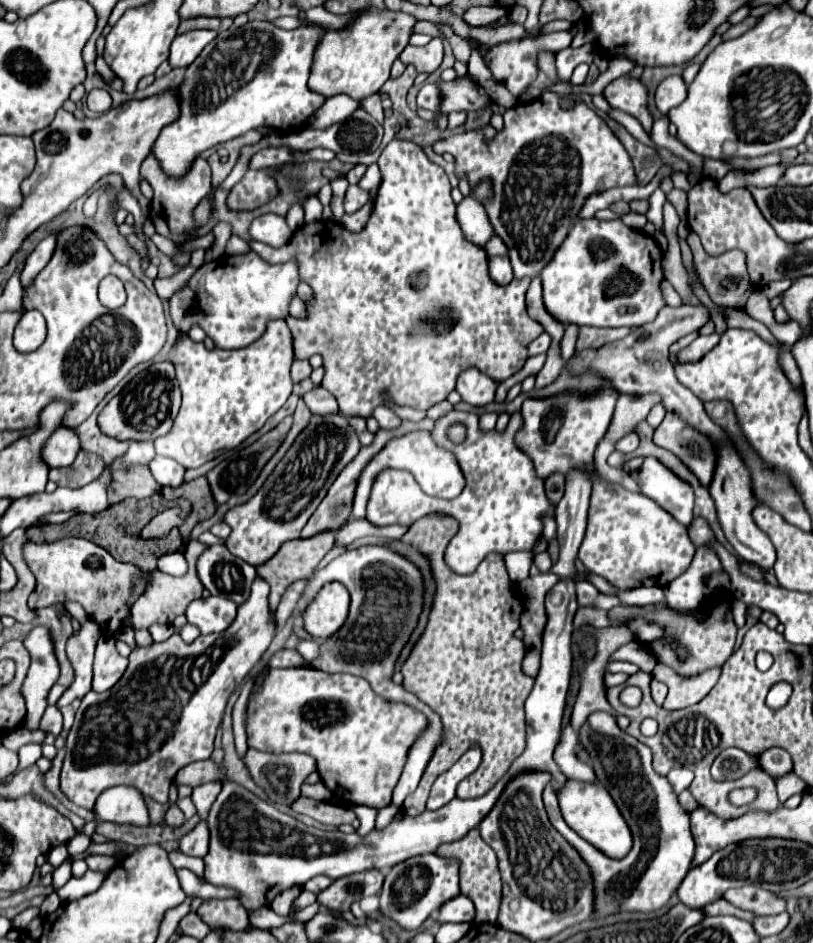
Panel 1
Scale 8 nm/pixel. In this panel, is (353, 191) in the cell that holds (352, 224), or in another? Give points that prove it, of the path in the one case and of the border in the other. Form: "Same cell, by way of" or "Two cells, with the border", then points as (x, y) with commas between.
Two cells, with the border (345, 213), (354, 214), (354, 212), (360, 211), (367, 203), (369, 203)

